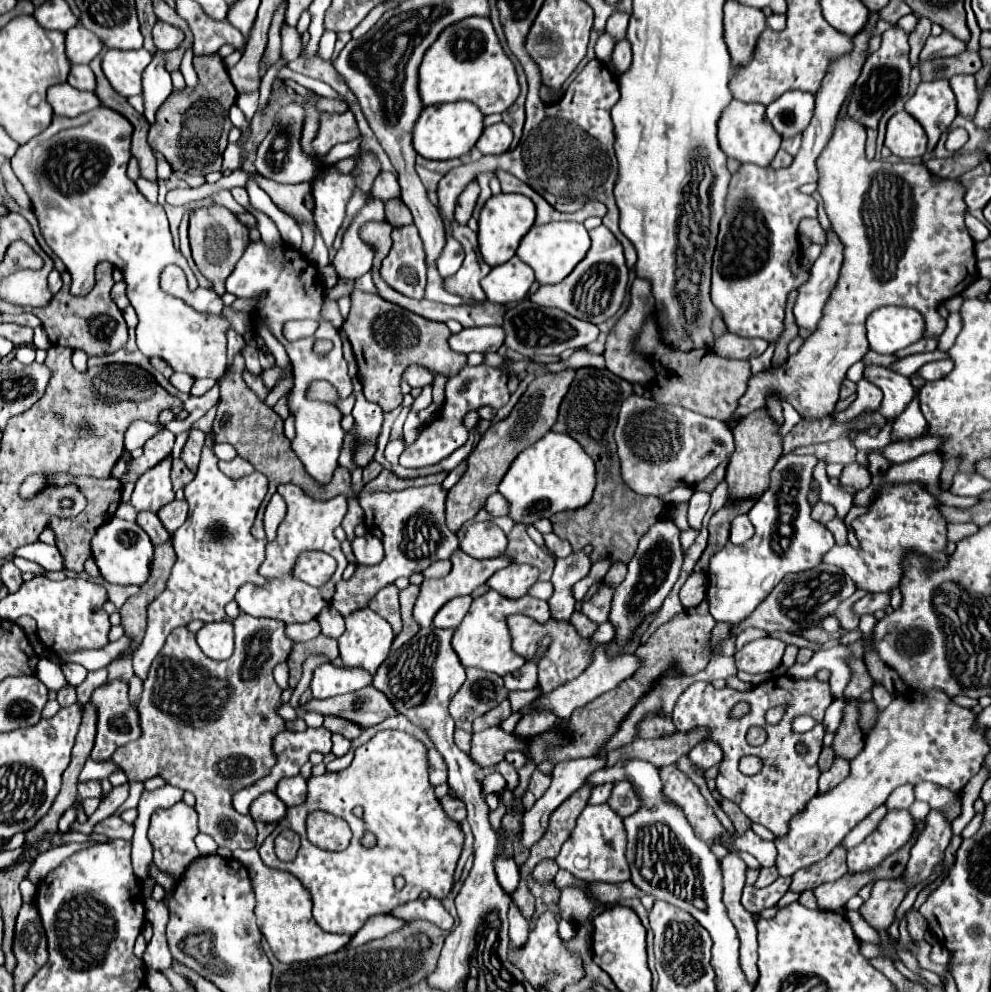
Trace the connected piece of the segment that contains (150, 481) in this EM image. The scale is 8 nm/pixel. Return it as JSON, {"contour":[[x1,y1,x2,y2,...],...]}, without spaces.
{"contour":[[171,458,147,470,135,484,131,504,137,512,159,512,165,504,175,500,175,492,169,480,171,472]]}

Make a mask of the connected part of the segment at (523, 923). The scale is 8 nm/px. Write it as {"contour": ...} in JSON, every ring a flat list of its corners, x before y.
{"contour":[[513,902,509,904,507,918,509,918,509,937,512,941,513,948,520,948,527,940,531,924,529,924,527,918,523,918,521,910]]}

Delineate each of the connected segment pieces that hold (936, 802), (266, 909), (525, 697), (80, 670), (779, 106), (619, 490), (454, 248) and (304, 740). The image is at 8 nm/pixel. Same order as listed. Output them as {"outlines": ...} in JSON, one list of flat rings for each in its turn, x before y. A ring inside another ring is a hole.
{"outlines":[[[921,782,915,786,915,799,925,800,931,808,942,810,947,817,947,822,953,822,961,814,961,804,957,802,955,794,951,790,931,784,931,782]],[[257,848,233,850,233,858,249,868,249,876,251,876,255,900,257,900,257,906,255,906,257,926,261,934,267,938,279,962,301,962,301,960,319,958,323,954,341,950,351,942,349,934,331,934,321,930,311,916,311,896,303,888,303,884,289,872,265,866]],[[537,686,529,691,511,691,508,699,513,712,519,712,521,708,529,705,540,694,540,687]],[[63,664,61,670,63,670,67,684,71,684,71,686,79,686,87,676,87,670,81,664]],[[795,90,783,94,773,104,769,104,767,118,783,138,791,138,807,128,813,110,815,110,815,96,809,92]],[[579,368,575,372,569,392,561,402,559,418,551,428,551,432,561,432,577,440,583,446,583,450,595,460,597,488,591,502,579,510,567,510,567,514,555,514,555,518,551,520,555,534,559,538,569,540,573,550,581,550,587,544,593,546,591,562,597,562,599,558,607,558,611,560,611,564,615,562,627,564,635,554,635,546,639,544,639,538,655,522,673,520,673,516,669,514,667,502,659,498,647,498,647,496,635,494,621,478,613,430,615,430,619,406,631,394,633,394,631,384,611,374,607,368,603,370]],[[443,218,443,224,445,224,445,230,447,230,447,246,443,248,443,254,441,254,439,262,437,262,437,270,439,270,439,274,443,278,449,278,459,270,459,266,463,262,463,248,451,236,451,224,449,224,447,218]],[[307,728,307,730,303,730,303,732,283,730,283,732,279,732,279,734,273,738,273,752,275,752,277,762,275,762,275,766,269,770,269,774,267,774,265,778,261,778,259,782,255,782,255,784,251,784,251,786,247,786,247,788,243,788,243,790,239,790,239,792,235,792,235,796,233,796,233,806,235,806,237,812,247,814,251,802,253,802,259,794,263,794,263,792,273,792,275,786,277,786,277,782,279,782,281,778,297,776,299,770,301,770,301,766,309,760,309,754,311,754,311,752,329,754,329,752,331,752,331,732,329,732,327,728,317,728,317,730]]]}

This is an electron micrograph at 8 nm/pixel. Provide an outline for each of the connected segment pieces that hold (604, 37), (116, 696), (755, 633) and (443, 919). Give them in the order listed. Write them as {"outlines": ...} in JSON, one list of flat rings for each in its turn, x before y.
{"outlines":[[[607,32,601,34,601,38,599,38,597,46,595,46,595,54,597,54,597,58,599,58,599,60,605,60,609,54,613,54,615,44,617,44,617,42,615,42]],[[121,680,107,682,107,684,103,684,101,688,97,688,93,692,91,702,95,704,97,714,99,714,99,720,97,720,97,738,95,738,95,746,93,746,93,752,91,752,91,758,93,760,99,760,99,762,111,760,111,754,119,746,123,746,123,744,135,740,135,738,139,738,141,728,139,728,137,710,131,708,127,692,129,692,129,686,125,682,121,682]],[[745,628,745,630,737,636,737,648,741,648,743,644,747,644,747,642,751,642,751,640,755,640,755,638,763,638,763,636,767,636,765,630,759,630,759,628]],[[429,896,427,900,413,900,413,902,407,902,403,906,397,906,389,914,395,916,395,918,401,918,405,922,423,918,423,920,429,920,429,922,437,924,443,930,451,930,454,926,454,920,451,918,451,914,443,908,441,900,437,900,433,896]]]}

